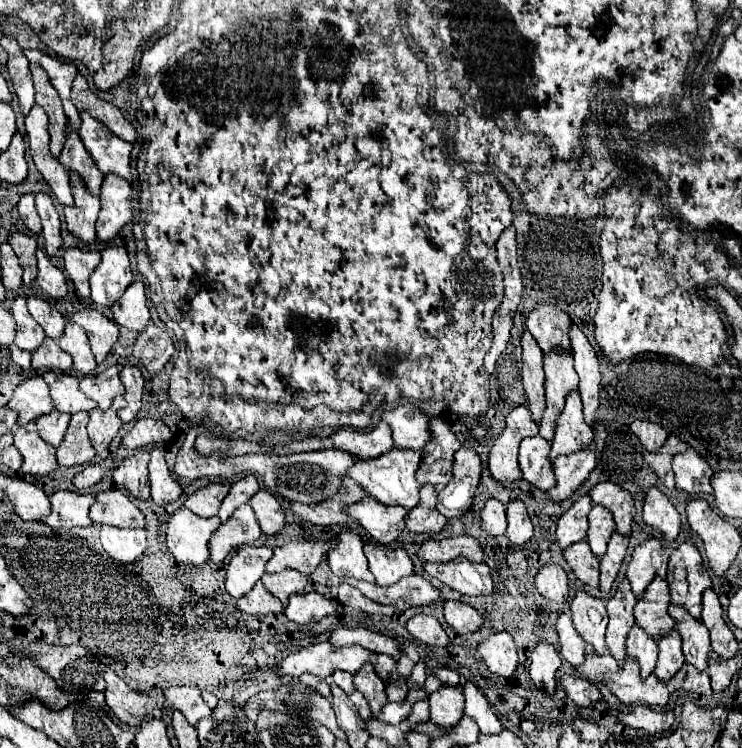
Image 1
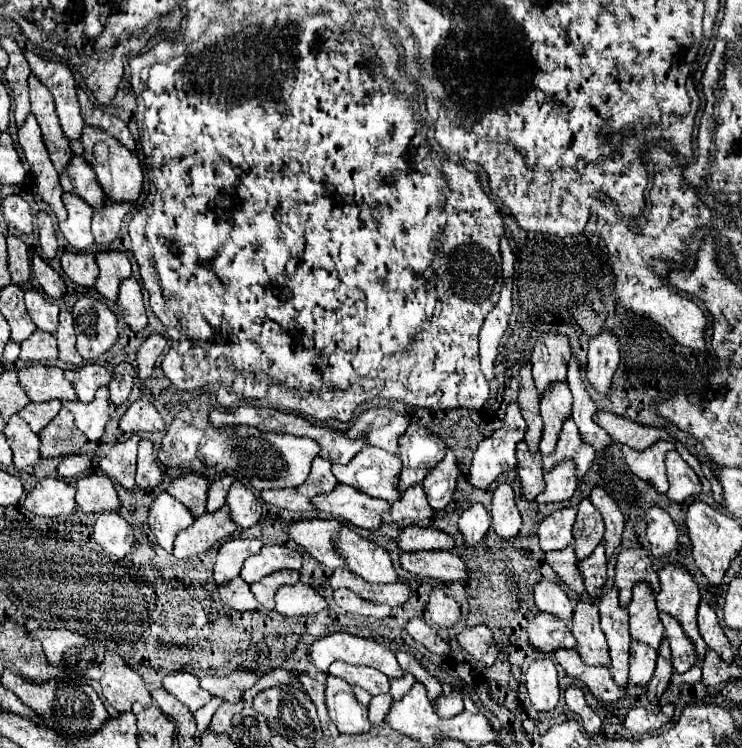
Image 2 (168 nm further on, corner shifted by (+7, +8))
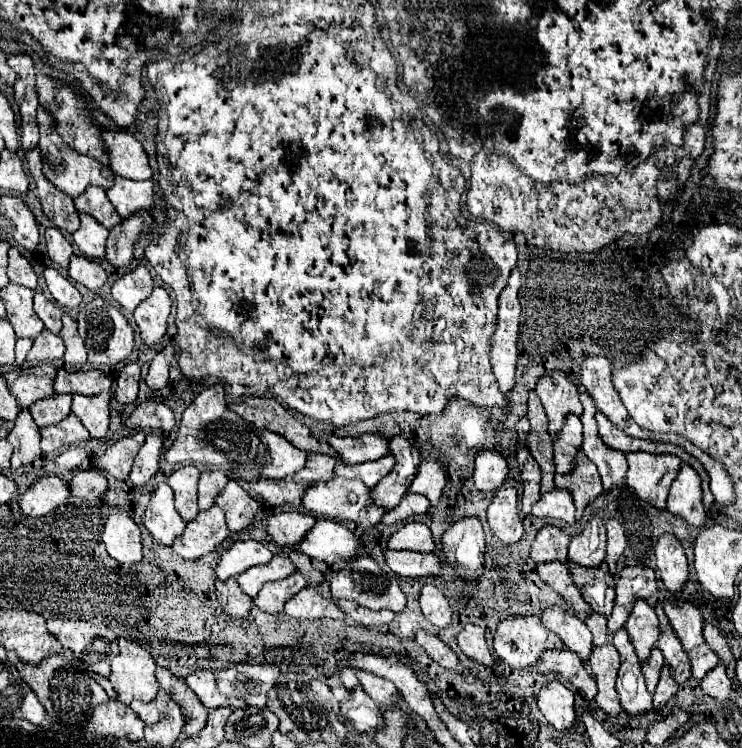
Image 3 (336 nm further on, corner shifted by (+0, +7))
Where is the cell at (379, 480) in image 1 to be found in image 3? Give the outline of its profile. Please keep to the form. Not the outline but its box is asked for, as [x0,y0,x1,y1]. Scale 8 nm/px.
[335,456,395,488]

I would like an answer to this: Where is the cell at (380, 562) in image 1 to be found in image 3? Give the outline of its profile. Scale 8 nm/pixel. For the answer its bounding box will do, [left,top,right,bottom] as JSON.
[297,518,367,566]

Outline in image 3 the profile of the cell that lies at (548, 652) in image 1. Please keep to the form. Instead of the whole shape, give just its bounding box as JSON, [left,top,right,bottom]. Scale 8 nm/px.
[537,680,575,730]

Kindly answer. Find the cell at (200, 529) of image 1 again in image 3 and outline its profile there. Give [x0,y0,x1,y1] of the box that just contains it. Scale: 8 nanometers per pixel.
[143,482,187,546]

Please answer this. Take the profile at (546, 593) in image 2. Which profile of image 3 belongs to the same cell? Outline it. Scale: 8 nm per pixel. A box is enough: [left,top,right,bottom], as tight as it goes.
[541,604,591,660]

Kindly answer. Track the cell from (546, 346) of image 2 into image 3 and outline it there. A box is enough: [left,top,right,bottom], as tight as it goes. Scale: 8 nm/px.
[535,372,583,436]

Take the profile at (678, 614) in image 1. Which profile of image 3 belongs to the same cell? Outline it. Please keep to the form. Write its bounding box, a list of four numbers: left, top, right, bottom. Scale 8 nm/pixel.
[655,604,691,684]

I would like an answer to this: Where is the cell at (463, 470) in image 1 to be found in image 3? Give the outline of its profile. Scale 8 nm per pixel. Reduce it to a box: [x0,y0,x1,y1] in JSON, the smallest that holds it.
[409,460,447,504]

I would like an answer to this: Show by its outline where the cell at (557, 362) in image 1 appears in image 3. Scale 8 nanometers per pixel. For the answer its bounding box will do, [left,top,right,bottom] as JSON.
[553,414,581,472]

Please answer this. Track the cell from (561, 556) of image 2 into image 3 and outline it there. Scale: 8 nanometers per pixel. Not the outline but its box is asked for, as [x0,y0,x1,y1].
[537,562,591,618]

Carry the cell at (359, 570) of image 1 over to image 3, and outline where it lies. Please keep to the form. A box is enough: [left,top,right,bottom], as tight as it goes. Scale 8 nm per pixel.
[267,512,317,548]

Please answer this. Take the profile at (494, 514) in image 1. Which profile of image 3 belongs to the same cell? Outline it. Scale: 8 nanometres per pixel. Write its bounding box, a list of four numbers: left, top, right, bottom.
[441,518,485,580]

